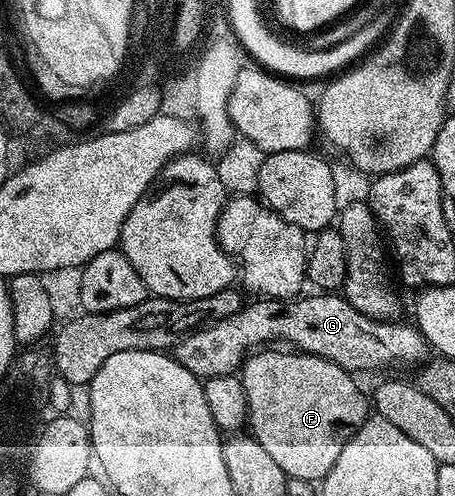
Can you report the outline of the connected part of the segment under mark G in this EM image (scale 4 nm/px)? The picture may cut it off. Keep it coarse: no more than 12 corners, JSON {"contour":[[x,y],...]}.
{"contour":[[334,291],[256,299],[182,338],[200,379],[287,341],[352,375],[421,366],[424,335]]}

